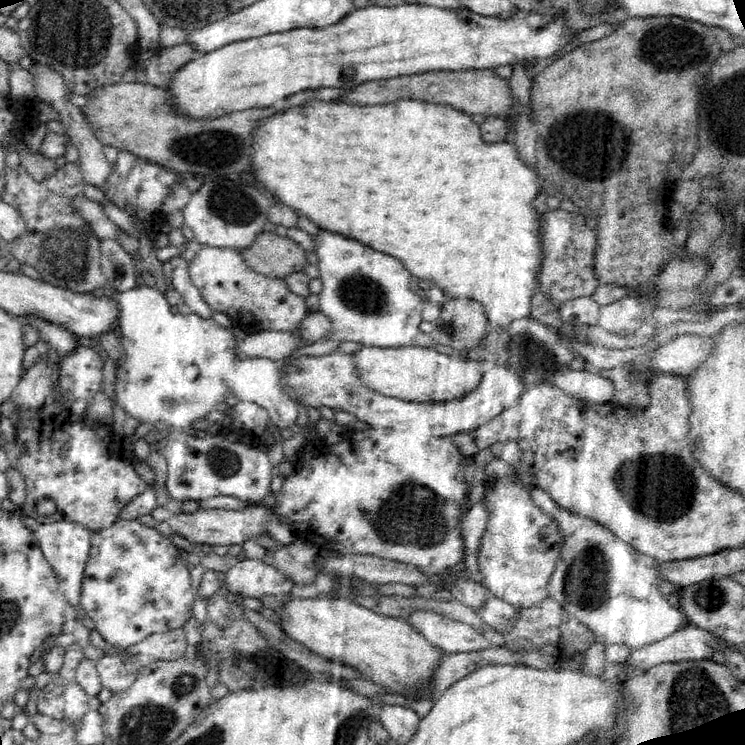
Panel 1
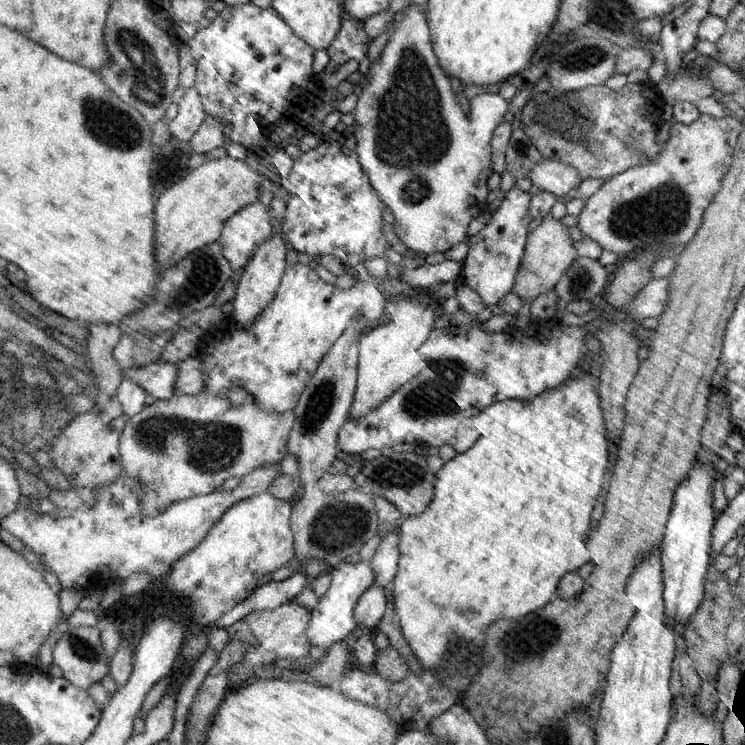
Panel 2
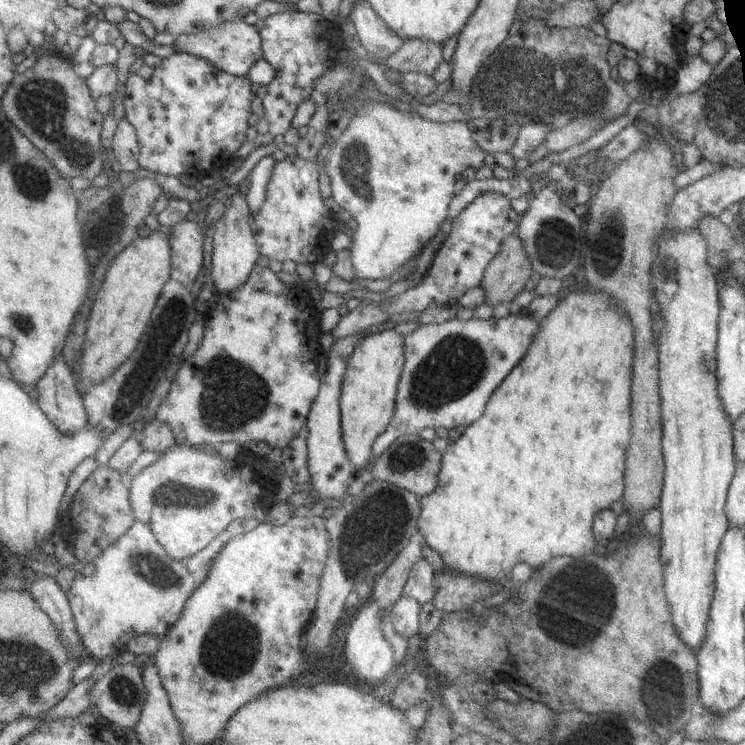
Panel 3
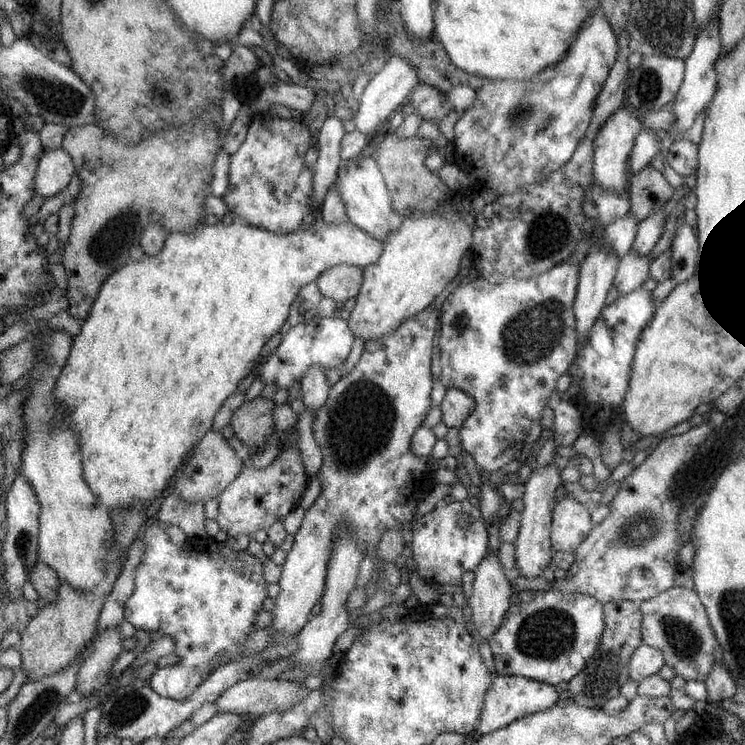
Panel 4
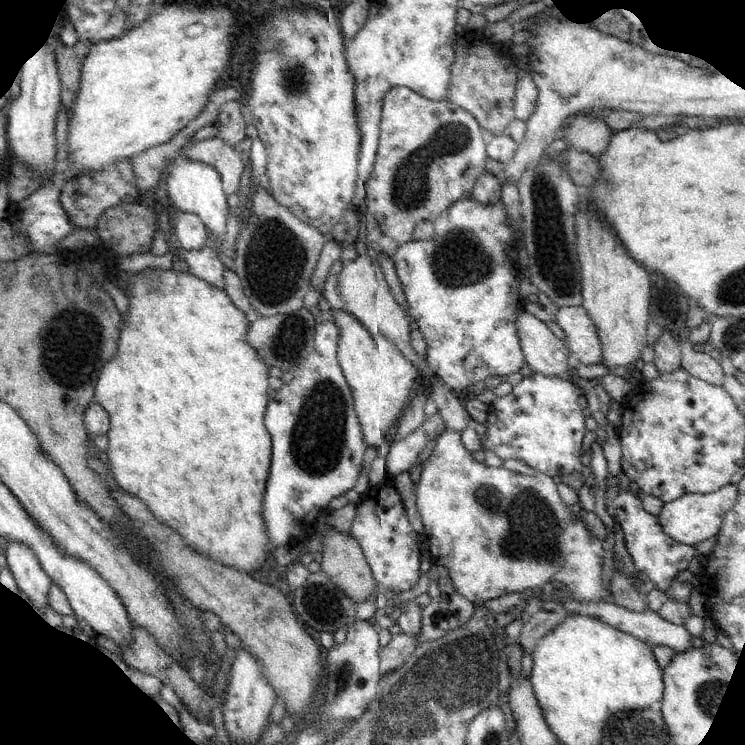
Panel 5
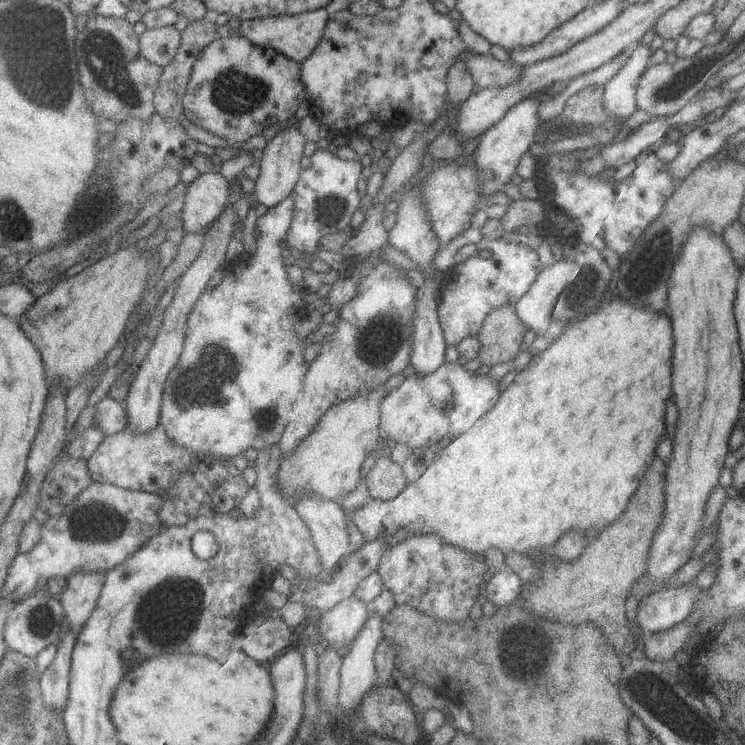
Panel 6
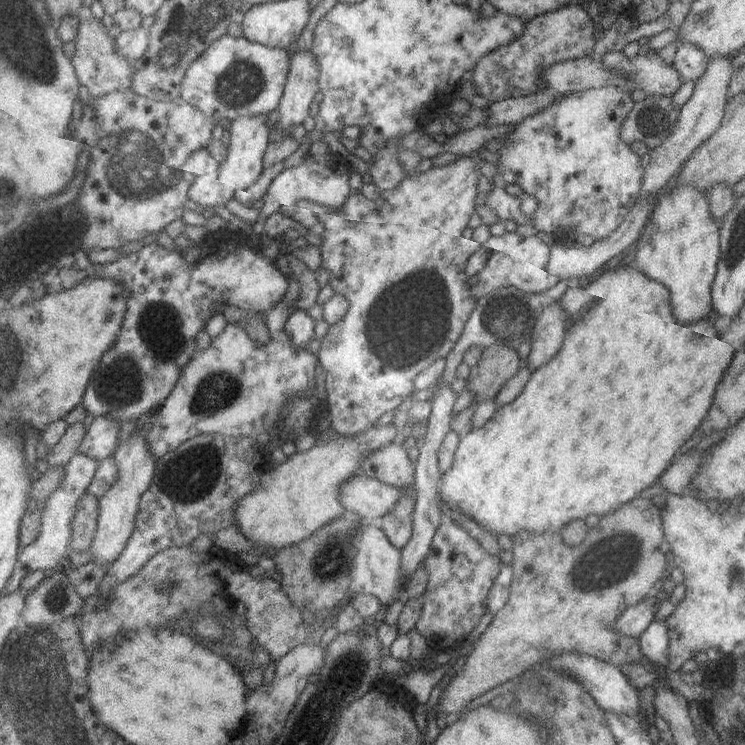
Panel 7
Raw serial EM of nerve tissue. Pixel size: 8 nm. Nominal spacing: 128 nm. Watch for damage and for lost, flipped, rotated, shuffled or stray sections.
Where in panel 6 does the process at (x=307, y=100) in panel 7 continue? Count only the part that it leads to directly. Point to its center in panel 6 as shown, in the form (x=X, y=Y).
(x=279, y=163)

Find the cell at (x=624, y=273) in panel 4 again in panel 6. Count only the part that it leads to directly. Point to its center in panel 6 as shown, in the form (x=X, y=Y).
(x=111, y=417)

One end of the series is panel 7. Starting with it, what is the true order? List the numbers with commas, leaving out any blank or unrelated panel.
7, 4, 6, 1, 3, 5, 2

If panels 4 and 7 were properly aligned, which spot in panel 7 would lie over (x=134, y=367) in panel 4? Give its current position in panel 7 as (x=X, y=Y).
(x=616, y=423)

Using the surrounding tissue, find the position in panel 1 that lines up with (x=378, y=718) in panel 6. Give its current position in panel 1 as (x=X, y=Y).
(x=709, y=261)

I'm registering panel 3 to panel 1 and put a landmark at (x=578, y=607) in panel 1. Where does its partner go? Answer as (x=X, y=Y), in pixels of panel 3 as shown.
(x=120, y=555)

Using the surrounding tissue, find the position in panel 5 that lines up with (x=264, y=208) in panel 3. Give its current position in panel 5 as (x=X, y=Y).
(x=562, y=415)

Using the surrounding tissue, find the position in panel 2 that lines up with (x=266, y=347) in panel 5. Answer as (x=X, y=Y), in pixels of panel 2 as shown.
(x=413, y=487)

